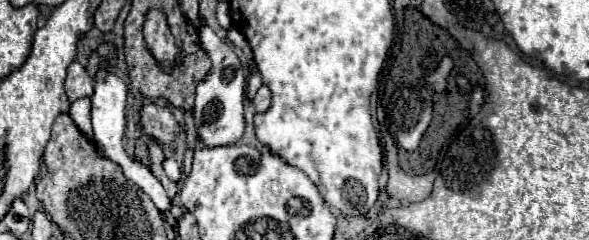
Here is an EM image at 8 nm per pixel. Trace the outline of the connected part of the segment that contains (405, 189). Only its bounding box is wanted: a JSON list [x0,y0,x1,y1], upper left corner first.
[382,128,438,202]

